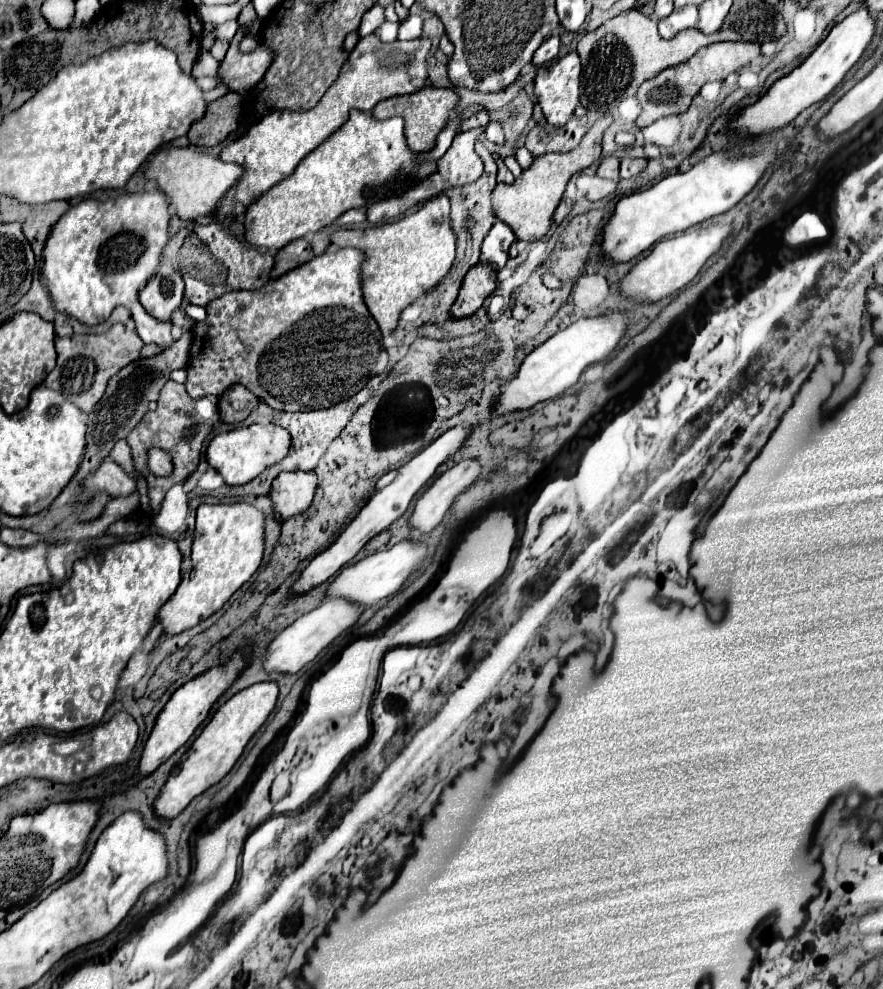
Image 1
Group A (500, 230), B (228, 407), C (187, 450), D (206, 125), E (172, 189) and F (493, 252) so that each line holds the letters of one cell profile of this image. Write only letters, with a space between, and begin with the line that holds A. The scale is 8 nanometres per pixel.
A F
B
C
D
E

